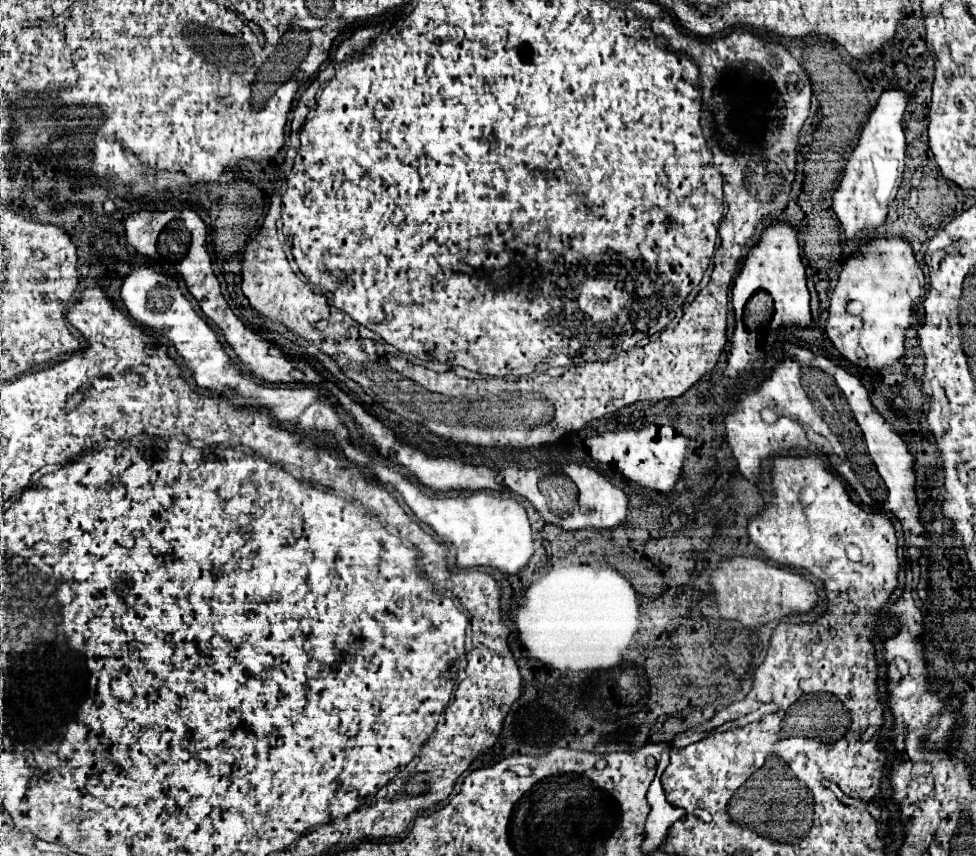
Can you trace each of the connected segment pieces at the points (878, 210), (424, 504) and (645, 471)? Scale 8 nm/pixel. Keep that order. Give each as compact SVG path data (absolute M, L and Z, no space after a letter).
M888 90L880 96L870 120L866 122L860 140L846 162L844 178L834 194L834 212L842 224L848 240L856 236L872 236L888 216L888 206L896 198L904 172L906 138L902 130L902 116L908 96L902 90Z
M404 476L398 478L394 488L402 494L410 510L456 550L456 568L494 568L504 574L516 576L526 568L534 554L534 542L526 510L518 500L494 492L476 492L474 496L456 496L450 500L434 500L412 486Z
M646 426L642 430L622 430L622 432L604 432L584 440L592 458L600 464L608 464L624 474L632 484L654 490L670 492L680 480L682 466L688 454L688 438L674 432L672 426Z

